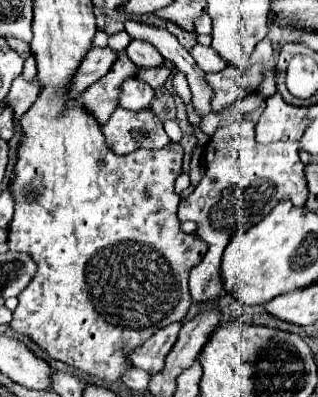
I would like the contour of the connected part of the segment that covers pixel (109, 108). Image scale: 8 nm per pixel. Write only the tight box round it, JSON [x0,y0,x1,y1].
[72,53,138,125]

